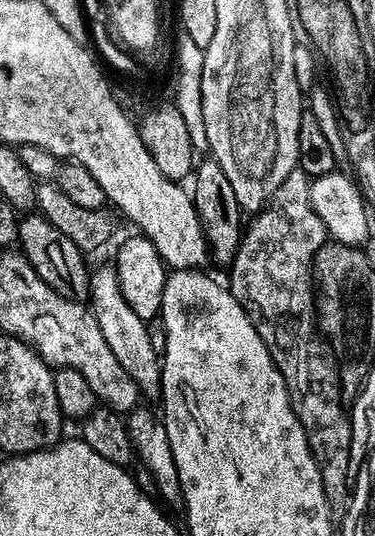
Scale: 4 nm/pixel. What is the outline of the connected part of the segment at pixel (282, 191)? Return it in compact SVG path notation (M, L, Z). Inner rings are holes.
M295 168L288 176L288 180L284 180L284 184L276 188L265 208L245 223L238 251L228 267L230 273L228 289L232 296L236 296L244 312L248 312L256 332L260 332L260 340L264 340L280 376L284 378L292 408L308 436L312 456L318 462L326 497L337 500L342 497L345 499L348 494L346 477L349 479L352 474L350 465L352 428L347 407L342 407L344 402L340 397L338 385L338 365L316 321L316 287L312 277L312 263L318 255L318 249L326 245L328 235L320 216L316 216L310 203L311 181L309 174Z

